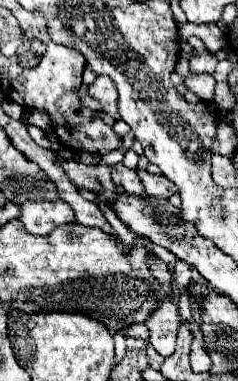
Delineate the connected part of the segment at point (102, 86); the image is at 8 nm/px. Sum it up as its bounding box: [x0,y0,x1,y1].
[89,76,119,120]

